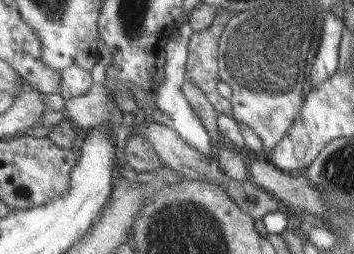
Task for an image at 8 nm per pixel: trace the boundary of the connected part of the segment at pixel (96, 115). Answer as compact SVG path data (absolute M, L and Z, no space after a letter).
M95 79L87 94L67 98L64 104L67 119L83 131L108 123L109 119L121 124L124 112L119 109L113 95L103 82Z

